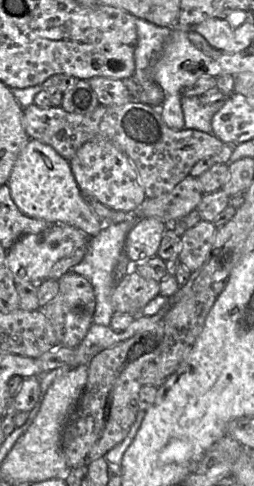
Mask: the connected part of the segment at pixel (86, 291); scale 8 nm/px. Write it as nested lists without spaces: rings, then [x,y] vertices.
[[[73,271],[65,273],[58,283],[59,291],[56,297],[38,310],[51,322],[59,347],[77,347],[93,324],[96,307],[94,289],[89,280]]]

